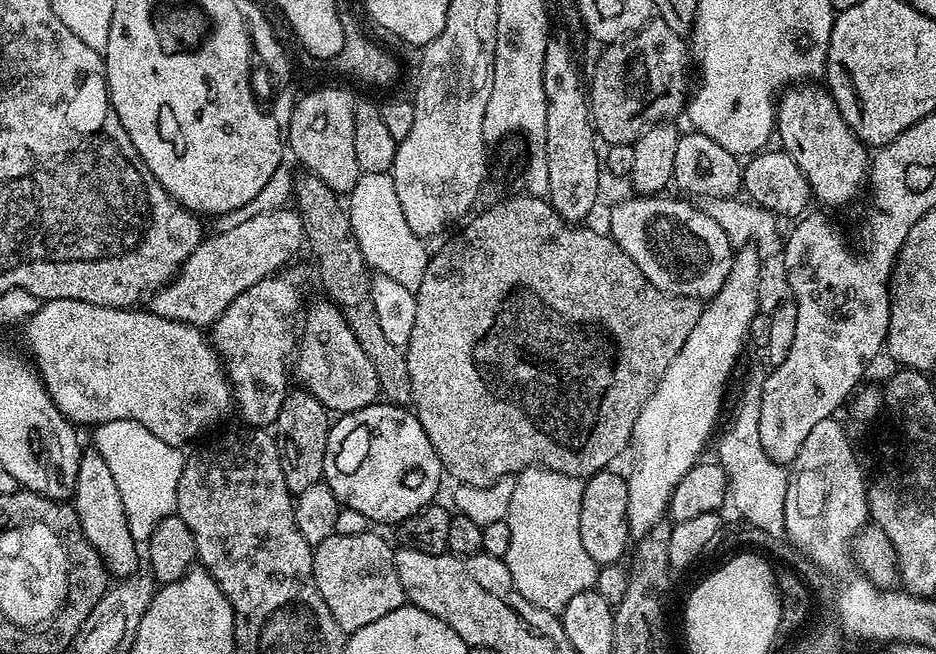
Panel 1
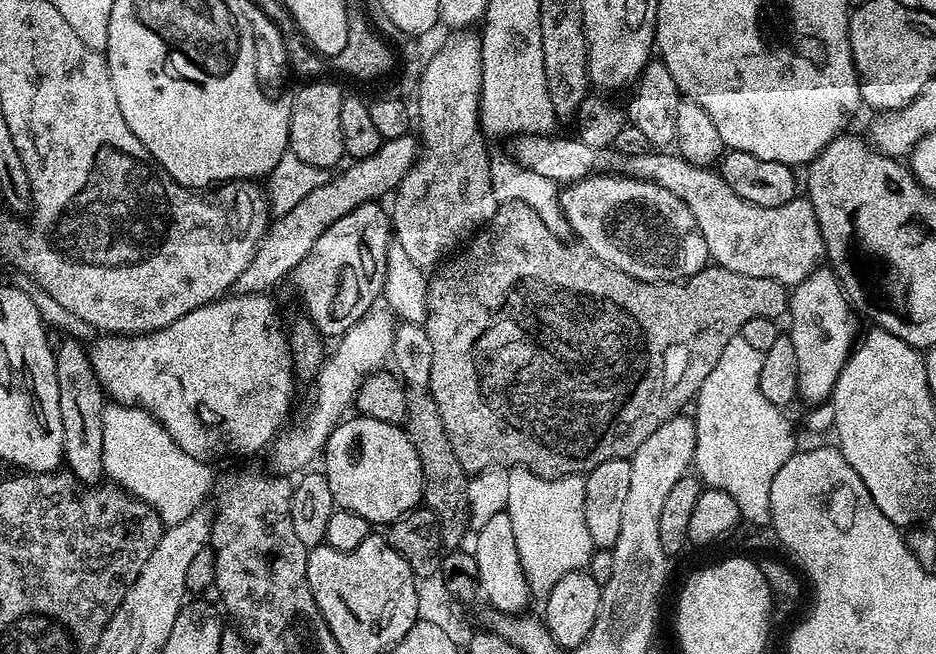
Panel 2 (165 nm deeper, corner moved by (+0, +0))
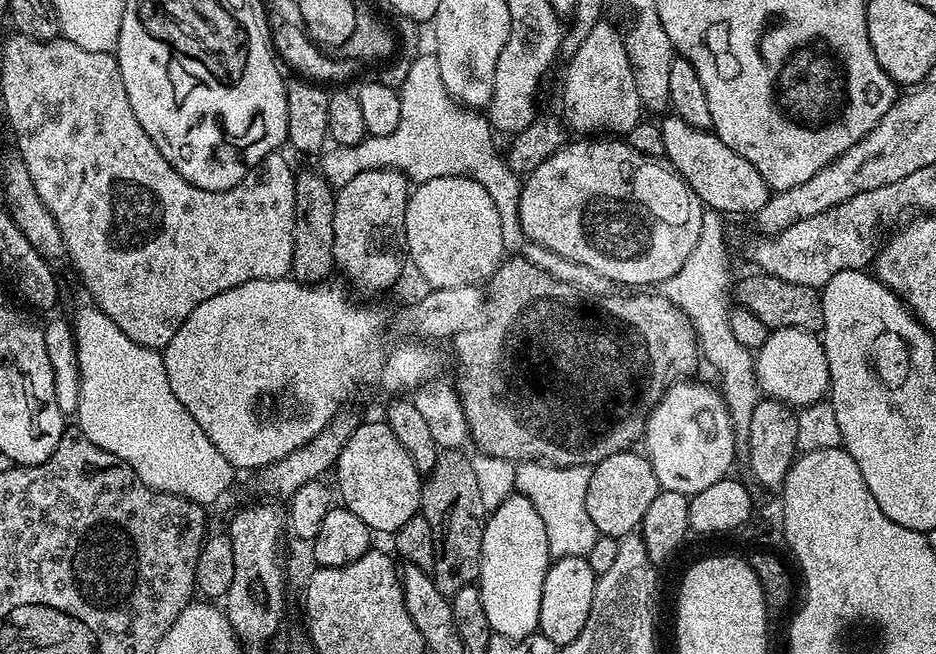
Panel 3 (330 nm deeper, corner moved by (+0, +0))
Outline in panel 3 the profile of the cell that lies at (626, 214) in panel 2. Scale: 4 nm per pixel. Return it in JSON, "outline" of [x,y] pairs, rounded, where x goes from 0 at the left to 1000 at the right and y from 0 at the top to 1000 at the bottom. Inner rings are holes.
{"outline":[[[620,211],[616,220],[608,217],[596,228],[588,242],[583,242],[583,248],[579,248],[579,254],[563,265],[556,289],[556,344],[565,369],[572,370],[578,379],[587,379],[589,385],[600,394],[612,398],[622,407],[630,407],[630,413],[643,419],[655,436],[701,434],[701,437],[705,437],[710,428],[724,419],[724,413],[729,413],[729,401],[733,401],[733,394],[737,394],[737,382],[741,382],[750,353],[750,333],[754,320],[746,301],[735,289],[735,280],[728,275],[717,255],[710,254],[704,243],[689,242],[686,235],[677,231],[670,217],[662,216],[661,220],[658,214],[661,213]]]}

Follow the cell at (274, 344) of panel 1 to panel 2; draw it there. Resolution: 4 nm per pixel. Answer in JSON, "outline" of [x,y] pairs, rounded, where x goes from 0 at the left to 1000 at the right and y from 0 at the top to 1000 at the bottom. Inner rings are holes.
{"outline":[[[406,309],[388,312],[361,333],[361,339],[331,376],[331,388],[318,401],[311,419],[310,434],[316,439],[325,463],[324,476],[335,492],[339,508],[347,515],[362,517],[373,508],[407,457],[415,381],[421,373],[419,339],[408,313]]]}

